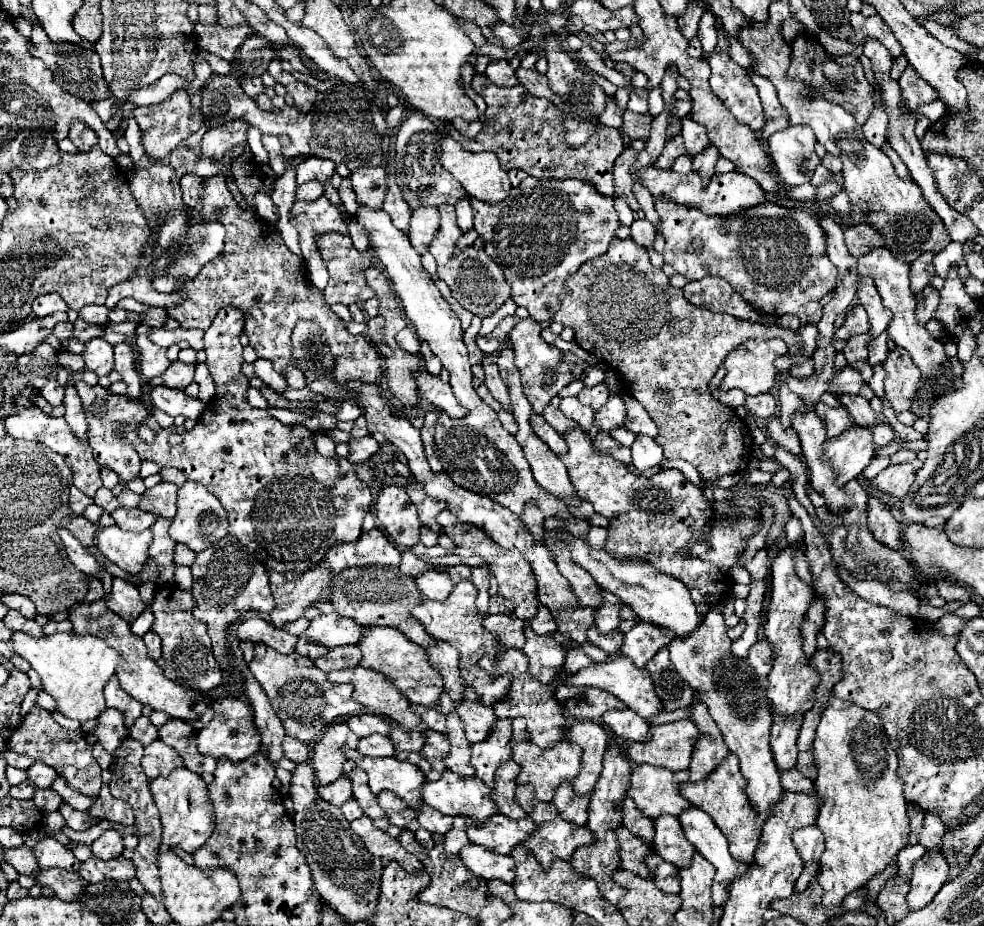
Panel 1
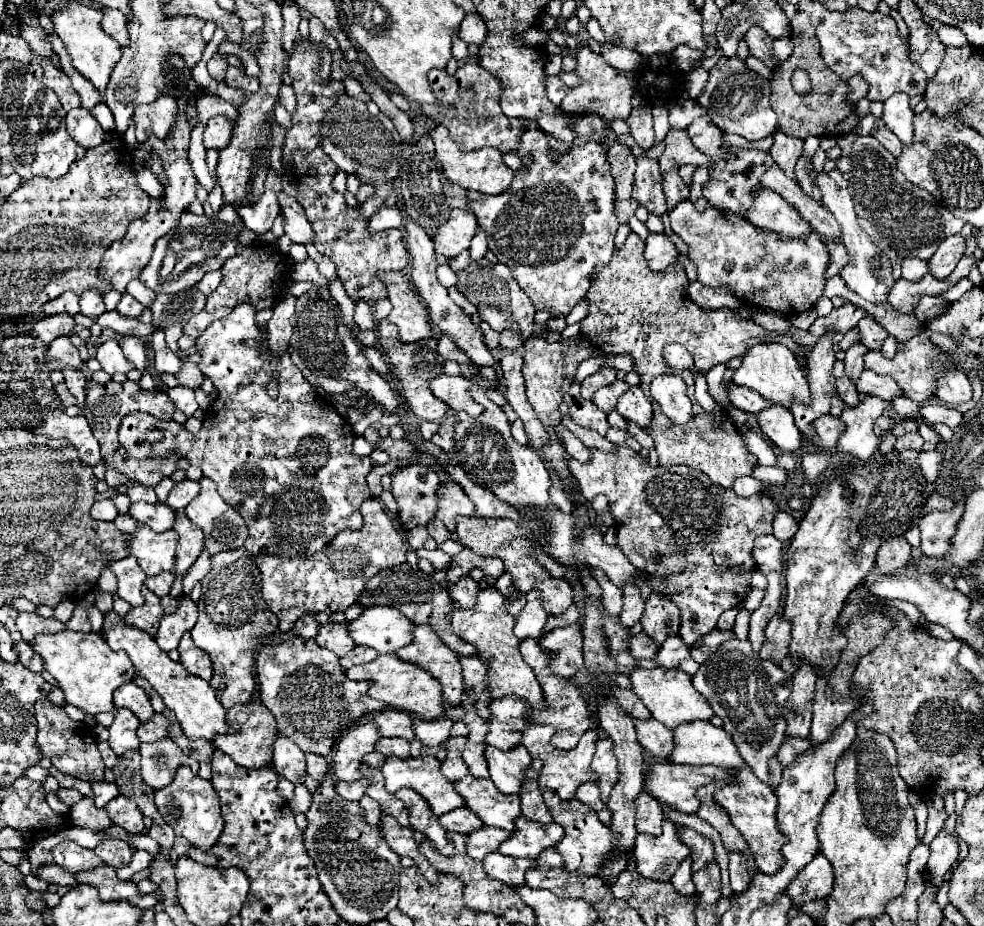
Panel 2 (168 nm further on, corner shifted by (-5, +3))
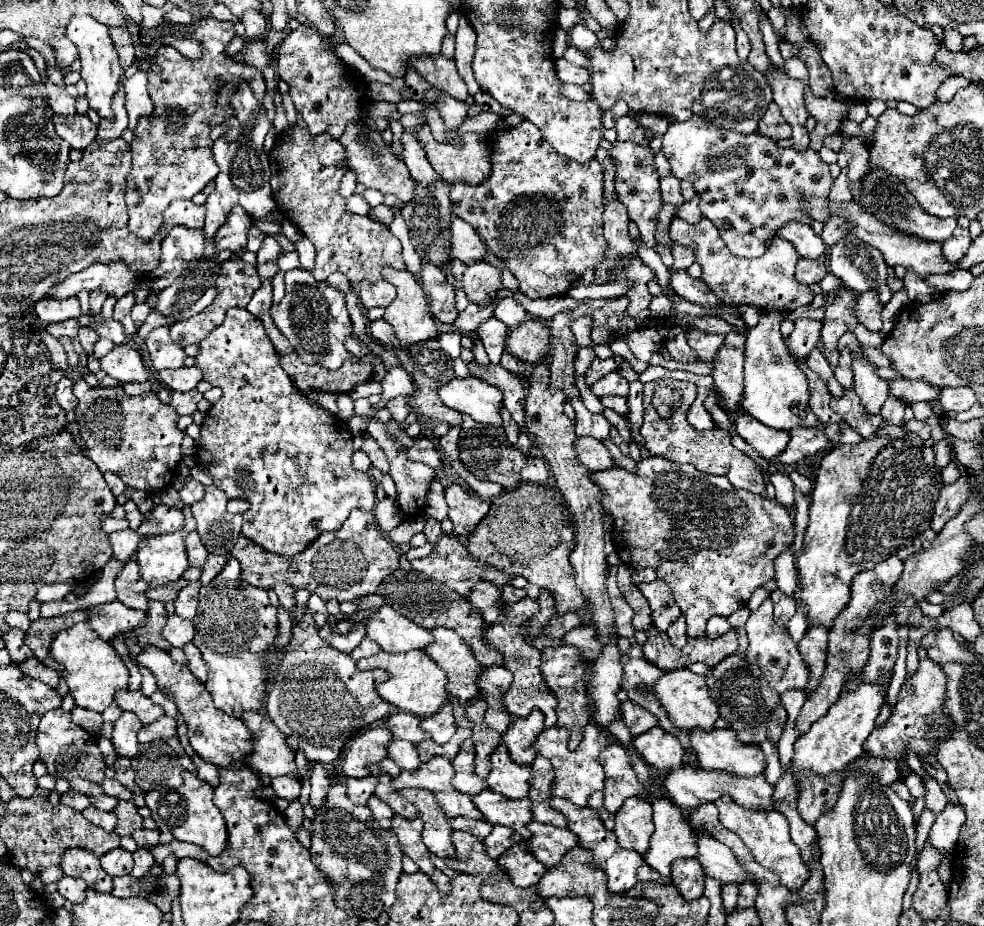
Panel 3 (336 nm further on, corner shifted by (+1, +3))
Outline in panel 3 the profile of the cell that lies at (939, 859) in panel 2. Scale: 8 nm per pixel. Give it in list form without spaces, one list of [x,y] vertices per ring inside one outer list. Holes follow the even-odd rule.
[[[948,801],[944,811],[936,817],[930,835],[928,835],[928,843],[932,843],[936,849],[946,851],[956,847],[956,839],[958,839],[958,831],[964,825],[964,809],[960,807],[960,803],[952,803]]]

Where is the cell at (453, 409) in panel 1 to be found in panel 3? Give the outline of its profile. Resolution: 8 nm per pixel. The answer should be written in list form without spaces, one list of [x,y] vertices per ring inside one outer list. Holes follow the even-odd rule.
[[[478,377],[452,379],[438,391],[438,395],[446,403],[446,407],[470,415],[474,421],[494,427],[502,425],[500,417],[500,409],[504,407],[502,391],[484,379]]]

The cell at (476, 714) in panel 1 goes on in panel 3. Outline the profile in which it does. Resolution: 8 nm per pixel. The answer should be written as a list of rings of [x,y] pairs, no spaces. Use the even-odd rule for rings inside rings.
[[[534,709],[526,719],[516,717],[510,729],[502,735],[502,741],[510,749],[510,757],[514,763],[520,765],[532,765],[532,759],[536,759],[536,749],[532,743],[536,741],[536,735],[544,731],[544,715],[542,711]]]

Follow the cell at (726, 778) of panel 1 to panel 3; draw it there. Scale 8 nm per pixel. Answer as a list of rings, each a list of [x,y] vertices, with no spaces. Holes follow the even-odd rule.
[[[722,795],[716,801],[716,807],[718,807],[720,823],[726,829],[734,831],[744,841],[744,845],[752,851],[754,859],[762,867],[774,871],[786,887],[800,889],[802,883],[808,881],[810,871],[808,871],[808,867],[802,861],[802,855],[800,855],[798,845],[792,843],[790,833],[788,833],[788,821],[786,821],[786,817],[780,811],[748,811],[744,807],[732,803],[732,799],[728,795]]]

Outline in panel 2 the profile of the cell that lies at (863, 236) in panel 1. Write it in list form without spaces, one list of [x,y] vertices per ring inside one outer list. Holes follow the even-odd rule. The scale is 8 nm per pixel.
[[[826,241],[826,247],[830,251],[830,267],[826,271],[826,277],[834,277],[848,263],[846,247],[842,247],[840,241]]]

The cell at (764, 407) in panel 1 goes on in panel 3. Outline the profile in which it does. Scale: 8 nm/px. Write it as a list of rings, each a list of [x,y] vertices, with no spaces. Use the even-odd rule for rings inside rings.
[[[722,345],[714,357],[712,377],[722,391],[722,401],[718,405],[736,411],[744,391],[744,349]]]

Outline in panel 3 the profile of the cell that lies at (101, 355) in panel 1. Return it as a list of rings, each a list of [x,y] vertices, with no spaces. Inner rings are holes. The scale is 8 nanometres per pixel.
[[[130,345],[114,347],[106,357],[100,359],[102,369],[120,383],[144,383],[148,371],[142,363],[142,357]]]

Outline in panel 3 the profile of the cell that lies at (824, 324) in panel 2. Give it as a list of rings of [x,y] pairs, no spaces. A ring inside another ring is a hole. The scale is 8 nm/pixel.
[[[798,319],[798,321],[794,321],[794,331],[786,339],[786,347],[788,347],[790,355],[794,355],[798,359],[806,359],[808,353],[818,343],[820,329],[822,329],[820,321],[812,321],[812,319]]]

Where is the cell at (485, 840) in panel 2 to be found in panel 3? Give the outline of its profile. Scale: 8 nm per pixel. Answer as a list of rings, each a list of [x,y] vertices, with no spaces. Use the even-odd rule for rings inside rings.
[[[494,825],[492,833],[484,839],[484,845],[486,845],[486,851],[492,859],[498,859],[504,851],[508,851],[512,845],[520,843],[520,835],[516,835],[516,831],[512,831],[510,827],[504,827],[504,825]]]

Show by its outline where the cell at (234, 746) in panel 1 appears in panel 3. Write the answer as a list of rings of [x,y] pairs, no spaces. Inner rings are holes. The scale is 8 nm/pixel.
[[[246,713],[244,723],[254,733],[254,751],[246,759],[246,765],[268,777],[294,775],[300,781],[302,777],[294,763],[294,751],[286,743],[286,735],[262,713]]]

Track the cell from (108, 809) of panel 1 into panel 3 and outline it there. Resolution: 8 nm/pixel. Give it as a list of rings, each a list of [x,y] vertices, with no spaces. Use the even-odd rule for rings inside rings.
[[[120,801],[118,807],[114,809],[116,817],[118,817],[118,825],[116,825],[116,833],[120,837],[124,835],[132,835],[132,831],[136,829],[142,829],[142,817],[136,809],[136,805],[132,801]]]

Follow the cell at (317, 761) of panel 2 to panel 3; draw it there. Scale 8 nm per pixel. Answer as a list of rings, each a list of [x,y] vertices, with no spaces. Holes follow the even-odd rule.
[[[314,763],[314,771],[310,775],[310,785],[312,785],[312,793],[310,793],[310,805],[314,809],[320,809],[328,797],[328,789],[330,789],[330,783],[328,783],[328,777],[326,777],[326,771],[322,769],[320,763]]]

